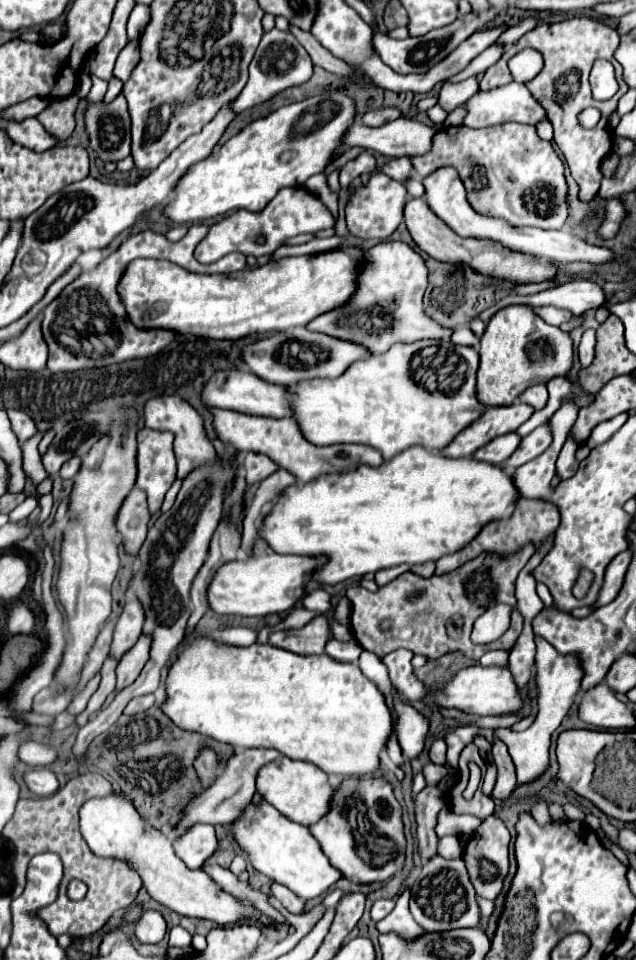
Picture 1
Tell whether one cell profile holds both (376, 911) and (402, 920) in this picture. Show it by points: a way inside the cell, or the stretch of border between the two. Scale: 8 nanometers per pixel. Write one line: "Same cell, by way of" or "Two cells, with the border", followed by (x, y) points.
Two cells, with the border (377, 923), (383, 920), (383, 918), (386, 918), (393, 911), (396, 902), (395, 899)

